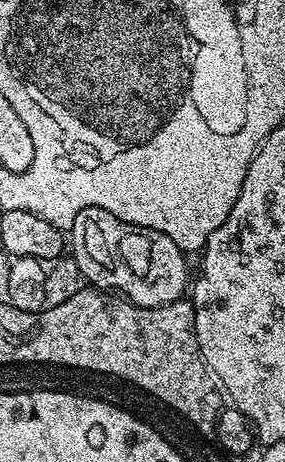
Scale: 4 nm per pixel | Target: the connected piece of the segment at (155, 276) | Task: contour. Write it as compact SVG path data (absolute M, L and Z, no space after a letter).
M98 206L83 208L83 212L75 216L71 231L71 257L77 262L82 279L90 287L106 292L116 292L137 306L151 307L171 304L186 293L191 282L189 266L185 263L186 251L178 248L175 240L171 240L171 236L163 236L163 232L155 232L125 222L119 216Z

